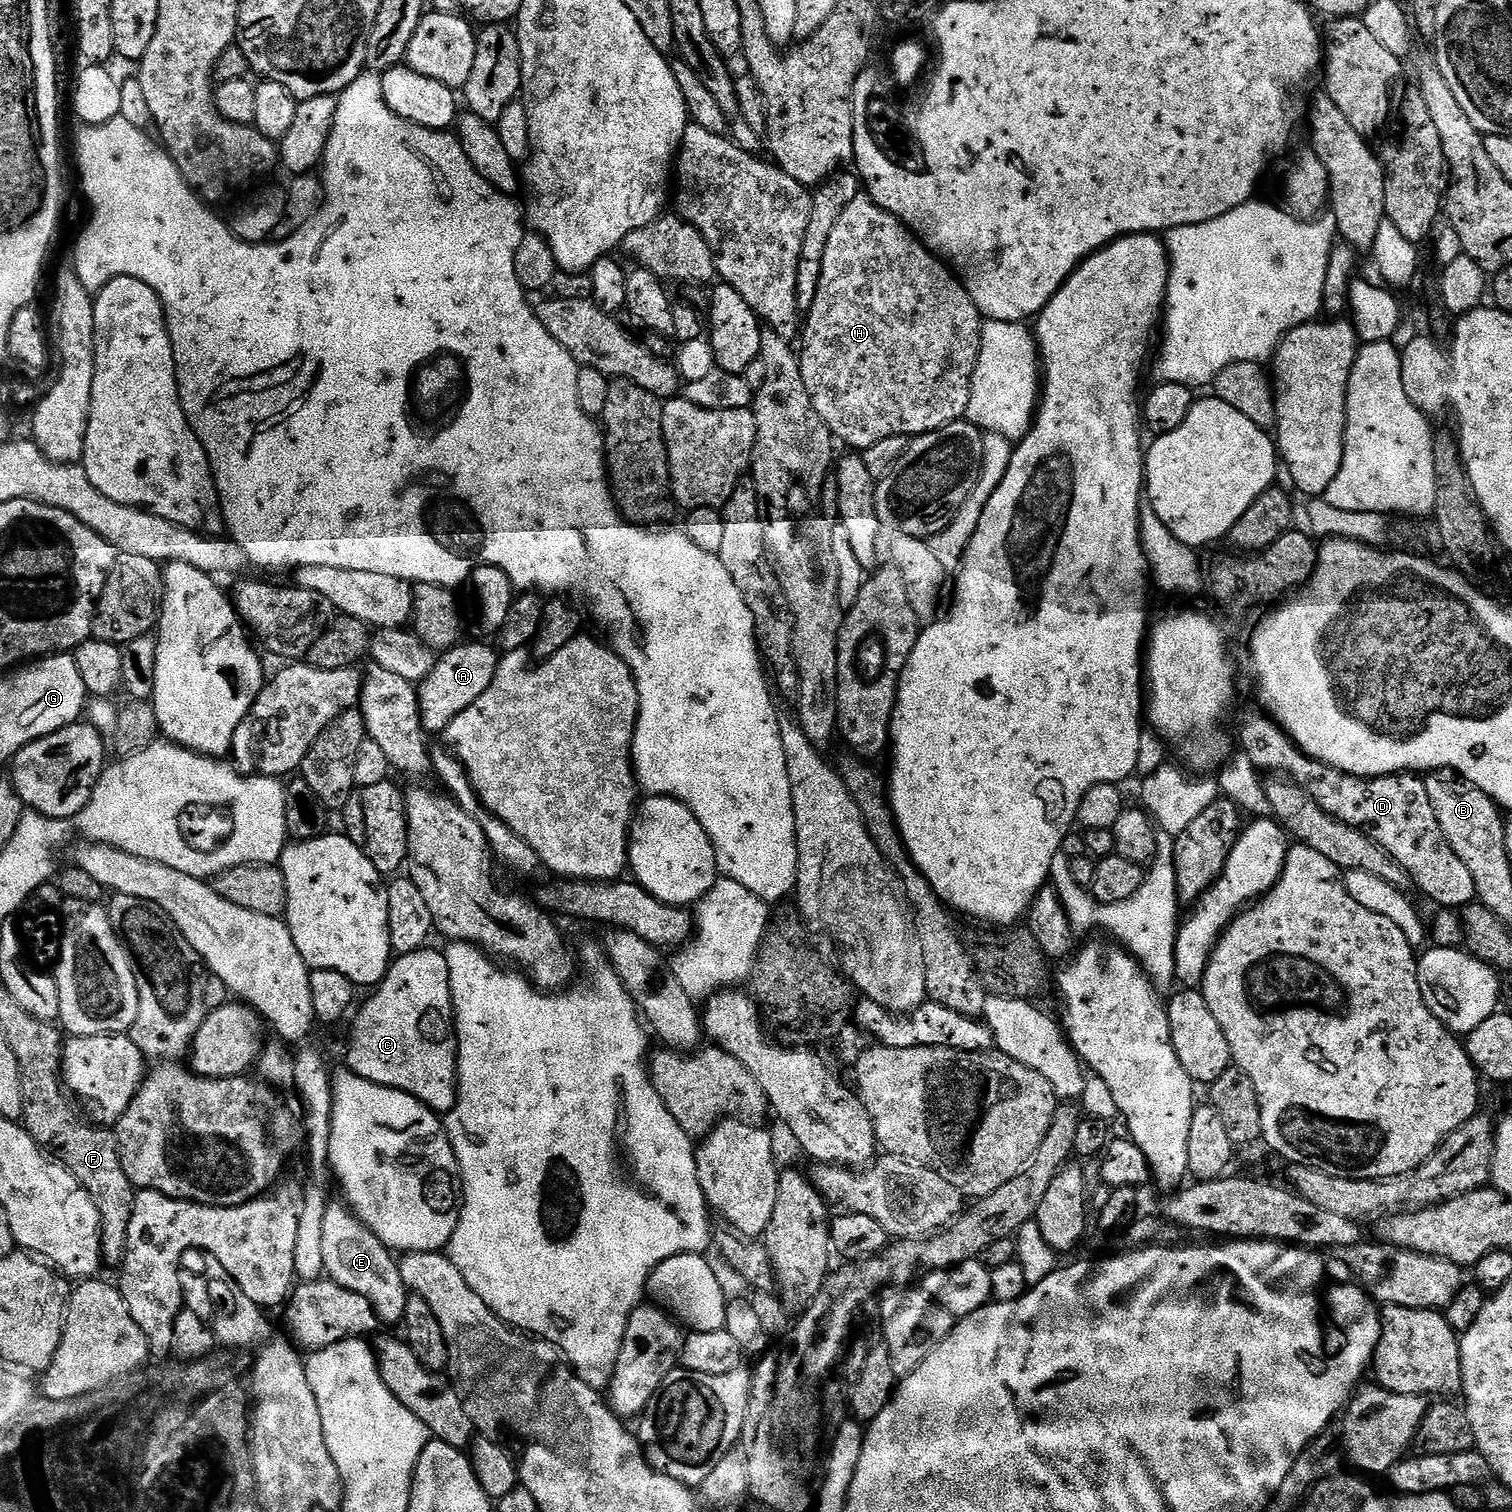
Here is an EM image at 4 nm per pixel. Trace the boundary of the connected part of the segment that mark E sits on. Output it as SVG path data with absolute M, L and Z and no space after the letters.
M343 1202L329 1203L325 1210L322 1223L322 1255L326 1266L324 1267L327 1279L346 1290L354 1290L354 1294L362 1294L370 1306L374 1306L377 1316L385 1325L399 1325L406 1314L406 1302L410 1295L408 1288L402 1282L400 1265L397 1257L383 1244L378 1237L370 1231L362 1221L352 1213L351 1208Z

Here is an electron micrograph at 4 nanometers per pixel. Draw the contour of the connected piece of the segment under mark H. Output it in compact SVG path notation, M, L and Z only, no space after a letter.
M859 194L843 211L841 218L834 225L834 230L830 233L825 258L822 260L821 280L818 282L813 305L806 311L806 319L802 324L802 335L798 340L798 355L802 382L806 382L806 394L810 394L810 402L818 418L826 422L826 426L839 443L841 440L842 443L852 447L849 449L863 450L874 446L874 442L882 442L882 438L925 436L928 432L967 417L972 375L980 353L981 327L981 314L956 273L943 260L938 259L921 240L916 239L916 235L901 220L878 207L871 196Z

